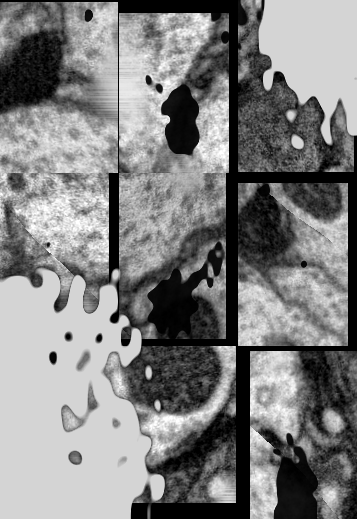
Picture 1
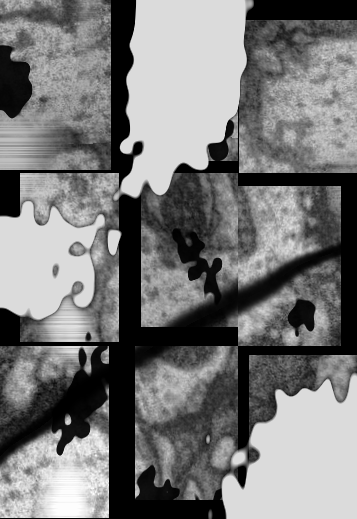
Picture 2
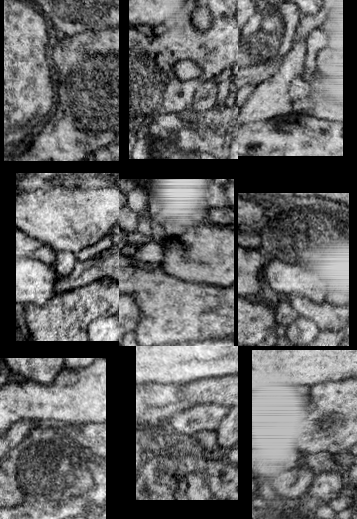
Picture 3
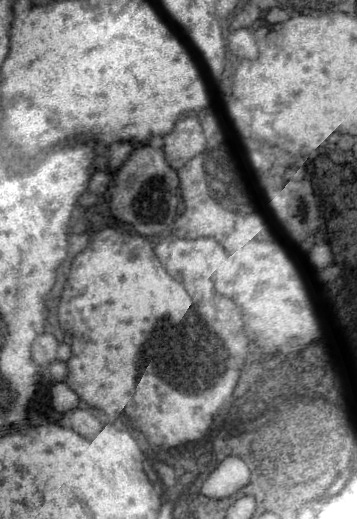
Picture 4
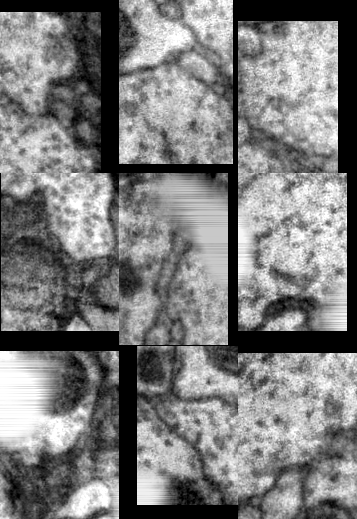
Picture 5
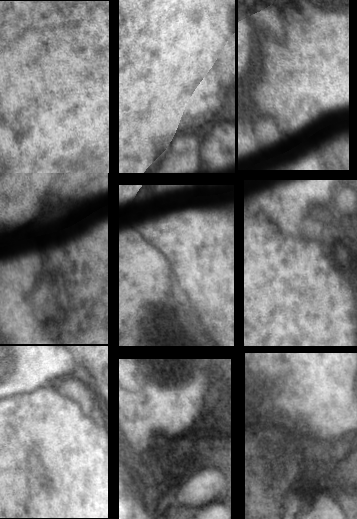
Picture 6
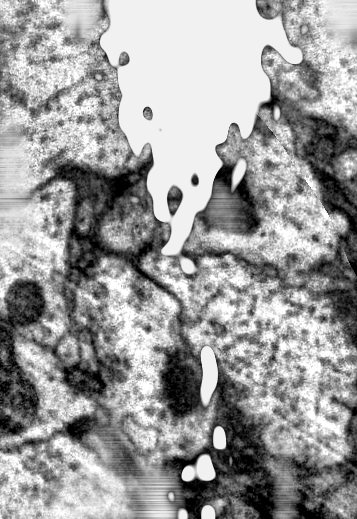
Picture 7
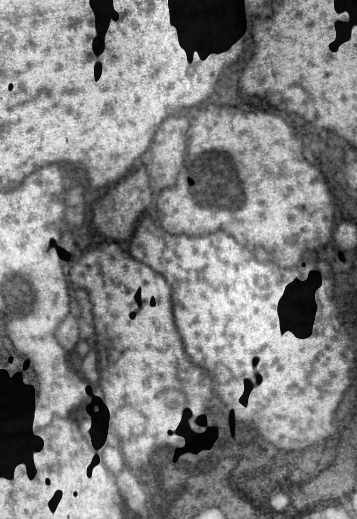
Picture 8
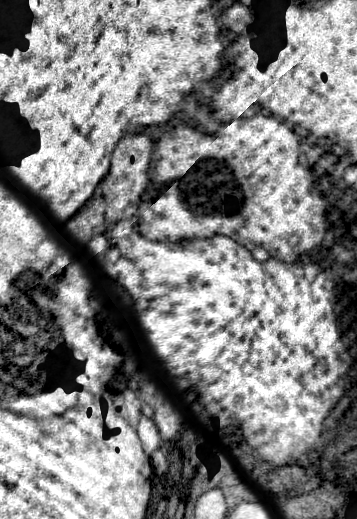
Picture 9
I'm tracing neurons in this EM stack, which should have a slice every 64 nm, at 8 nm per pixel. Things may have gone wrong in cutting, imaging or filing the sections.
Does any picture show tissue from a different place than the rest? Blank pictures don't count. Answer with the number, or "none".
3

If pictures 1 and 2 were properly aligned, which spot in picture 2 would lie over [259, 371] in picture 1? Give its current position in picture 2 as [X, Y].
[268, 241]

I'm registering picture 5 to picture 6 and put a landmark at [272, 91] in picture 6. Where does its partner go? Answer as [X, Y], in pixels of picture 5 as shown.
[245, 97]

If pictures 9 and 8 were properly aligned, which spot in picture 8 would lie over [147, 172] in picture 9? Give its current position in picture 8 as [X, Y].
[185, 147]

